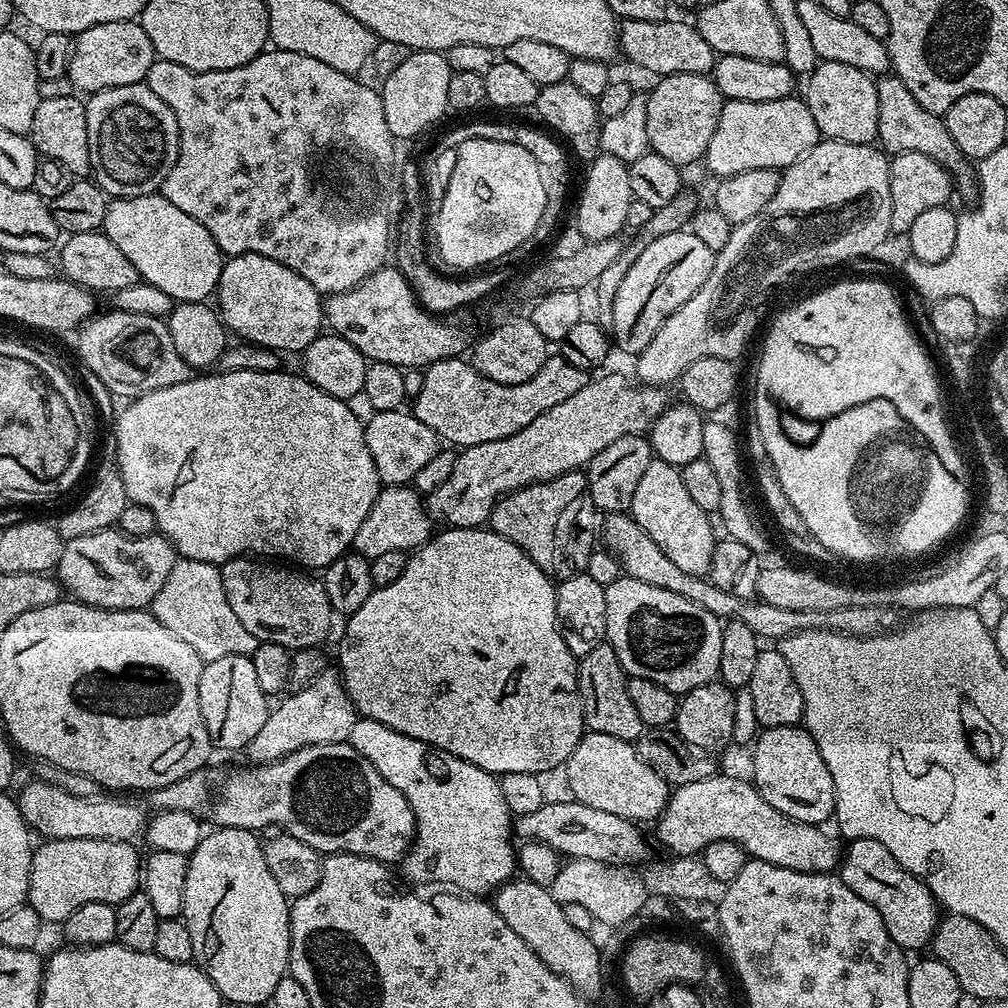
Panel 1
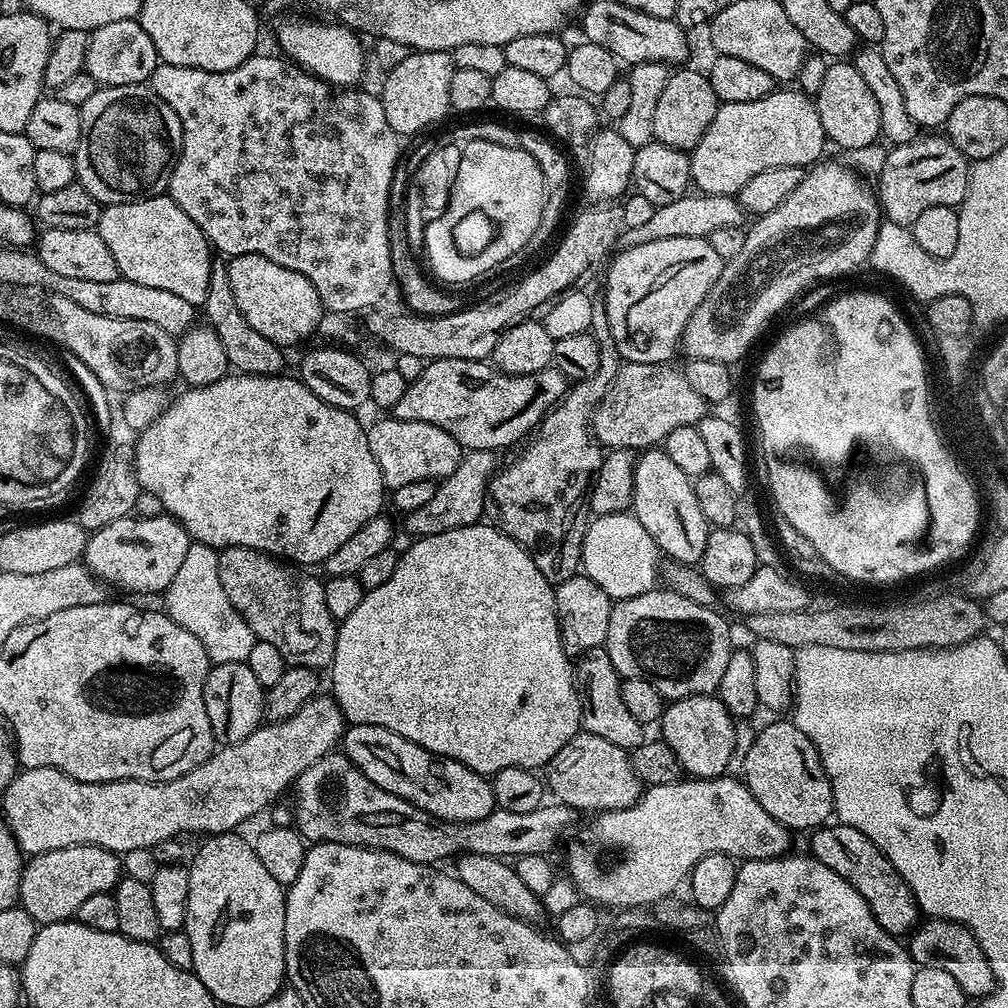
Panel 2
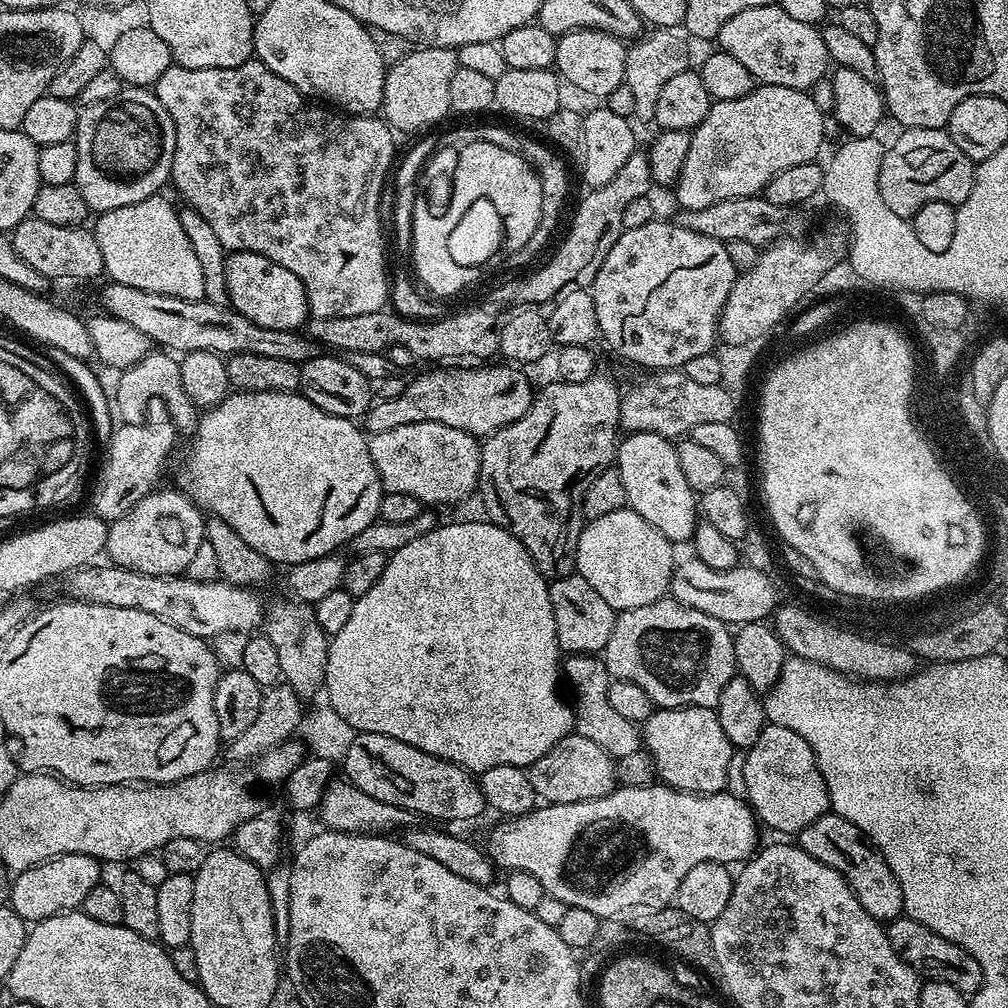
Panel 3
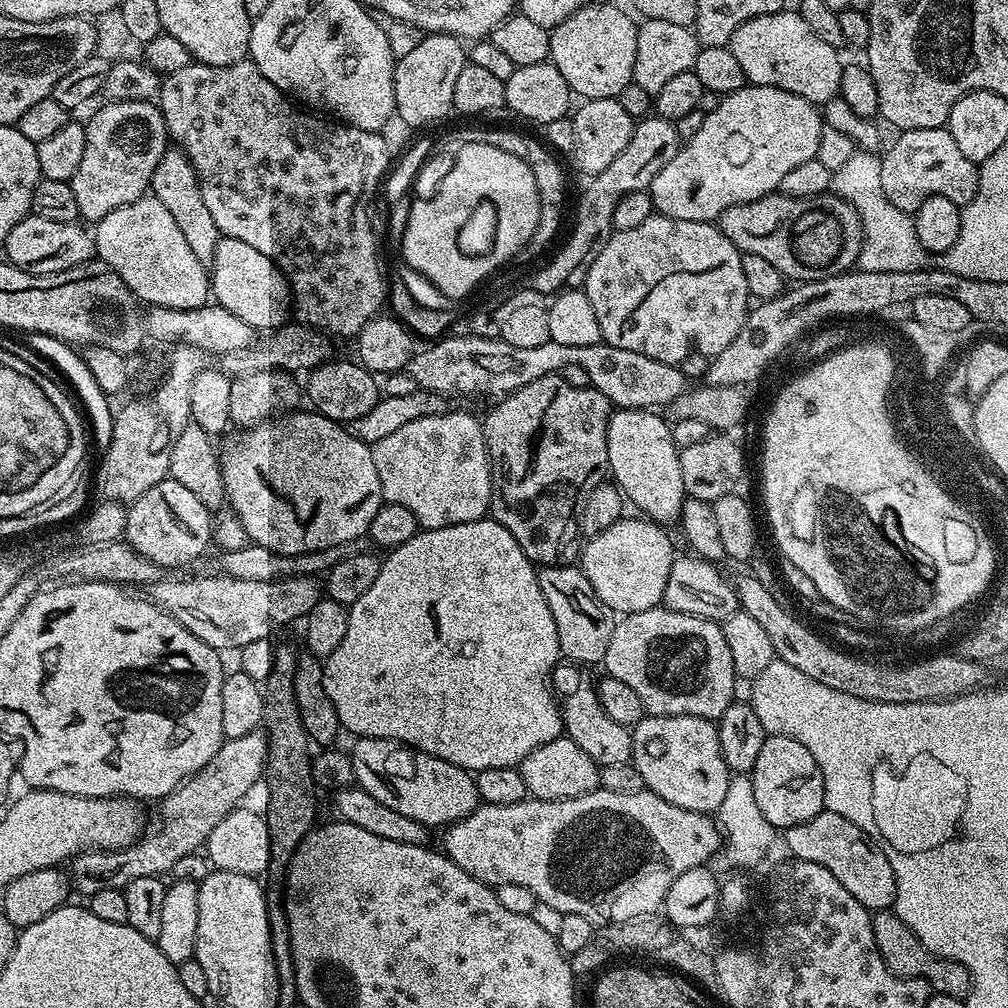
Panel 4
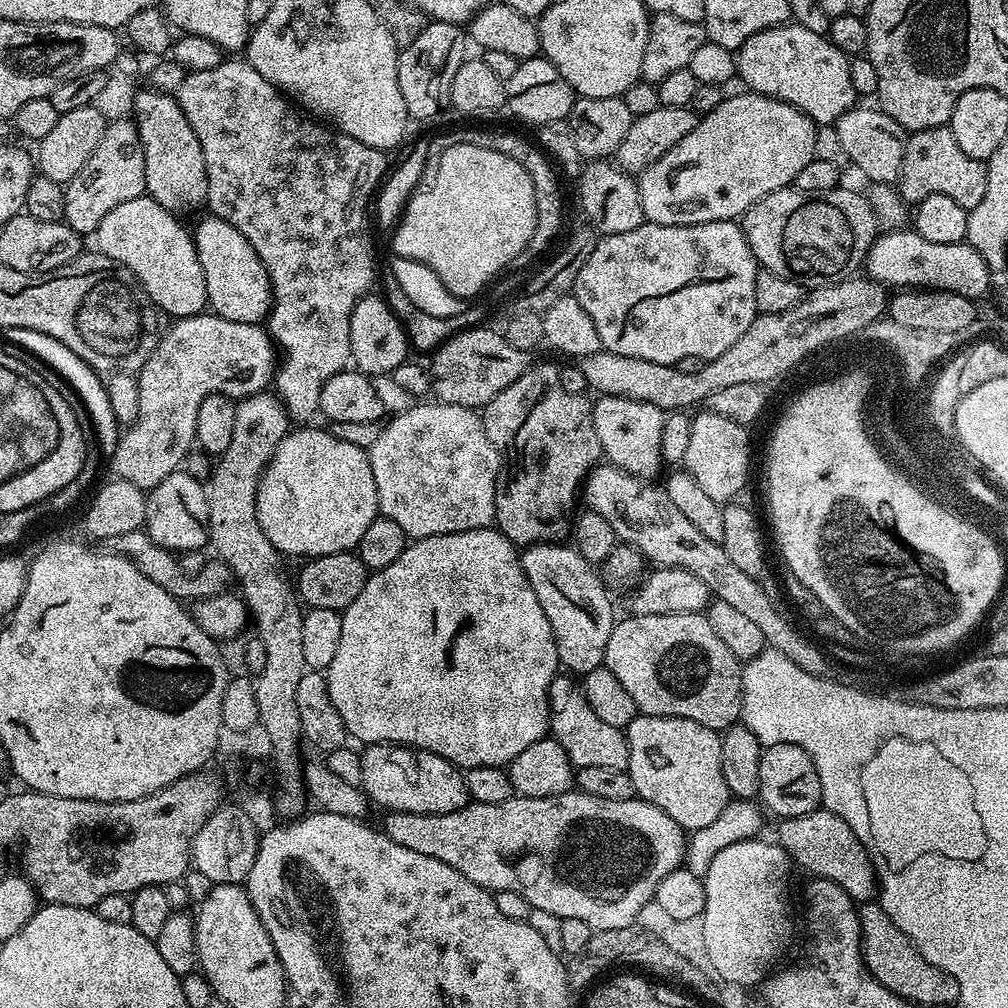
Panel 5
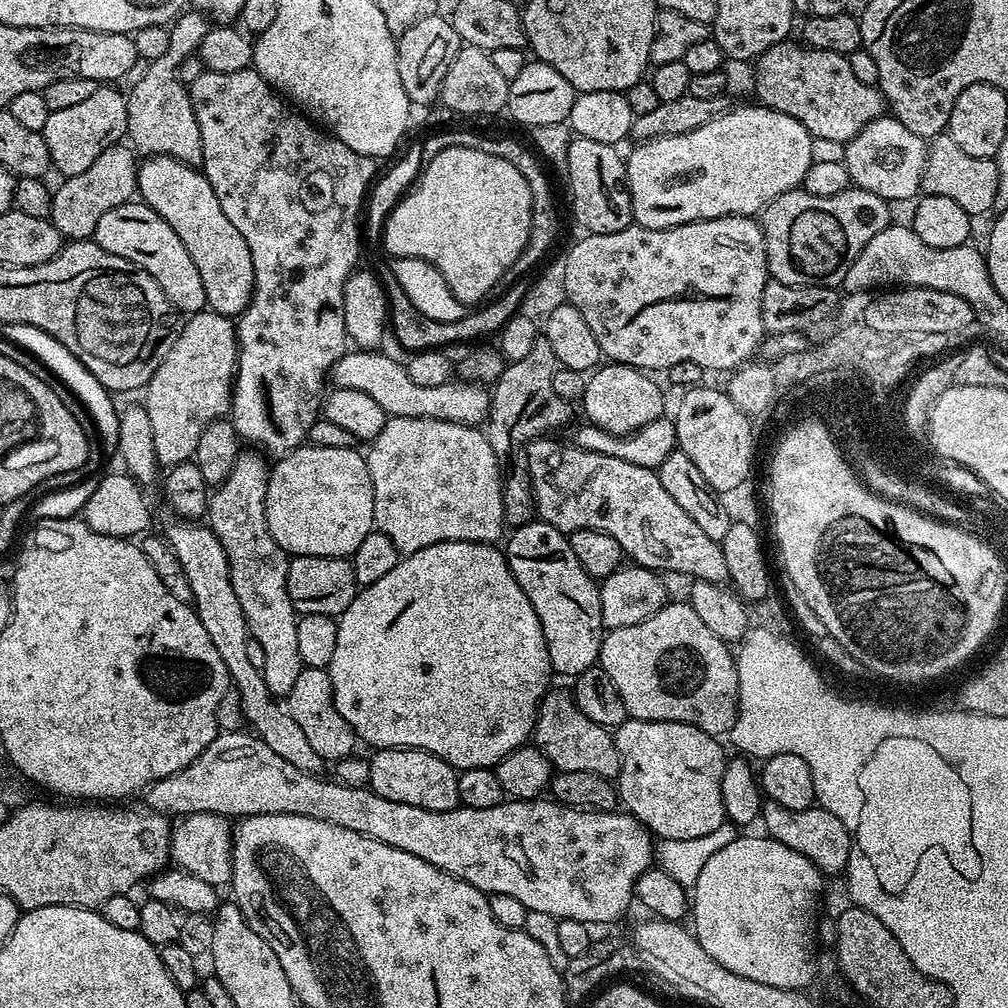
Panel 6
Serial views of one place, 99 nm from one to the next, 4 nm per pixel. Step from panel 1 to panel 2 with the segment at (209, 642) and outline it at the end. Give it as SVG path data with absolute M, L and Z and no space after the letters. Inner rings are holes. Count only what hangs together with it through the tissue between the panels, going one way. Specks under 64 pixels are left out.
M189 543L186 559L182 561L178 574L174 574L174 582L170 582L167 592L163 593L162 608L174 623L190 630L190 634L202 642L213 665L226 662L242 664L247 661L257 638L231 605L226 591L222 590L221 579L218 578L218 558L217 549L205 544Z

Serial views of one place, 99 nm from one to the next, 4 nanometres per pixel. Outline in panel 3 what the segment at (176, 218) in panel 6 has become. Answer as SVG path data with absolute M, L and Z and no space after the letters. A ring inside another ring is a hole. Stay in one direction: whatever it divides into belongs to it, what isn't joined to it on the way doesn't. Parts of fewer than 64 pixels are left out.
M234 252L226 262L228 304L242 313L247 320L266 330L294 332L305 327L309 319L306 290L286 266L278 266L270 258L253 252Z

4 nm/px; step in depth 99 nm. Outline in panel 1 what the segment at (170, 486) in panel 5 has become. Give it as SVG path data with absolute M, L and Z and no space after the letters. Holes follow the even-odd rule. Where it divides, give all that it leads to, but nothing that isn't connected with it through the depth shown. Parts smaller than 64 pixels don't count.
M120 530L95 532L67 541L54 575L63 591L81 604L110 610L147 609L176 565L178 553L164 536L123 536Z

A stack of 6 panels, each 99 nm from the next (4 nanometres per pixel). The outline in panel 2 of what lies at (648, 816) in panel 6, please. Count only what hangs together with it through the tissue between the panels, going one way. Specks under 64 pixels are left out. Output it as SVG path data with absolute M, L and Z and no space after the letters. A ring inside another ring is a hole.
M713 694L671 701L658 721L658 729L664 743L670 746L676 761L689 777L712 780L729 771L728 763L736 752L736 724L719 695Z

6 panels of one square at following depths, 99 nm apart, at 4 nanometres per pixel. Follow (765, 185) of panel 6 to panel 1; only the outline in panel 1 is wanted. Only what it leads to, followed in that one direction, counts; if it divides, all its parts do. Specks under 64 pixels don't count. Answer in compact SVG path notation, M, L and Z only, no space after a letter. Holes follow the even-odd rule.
M795 95L778 102L725 100L703 163L708 164L716 178L742 174L746 170L783 170L802 159L821 139L818 126L814 126L814 114L810 114L803 99Z

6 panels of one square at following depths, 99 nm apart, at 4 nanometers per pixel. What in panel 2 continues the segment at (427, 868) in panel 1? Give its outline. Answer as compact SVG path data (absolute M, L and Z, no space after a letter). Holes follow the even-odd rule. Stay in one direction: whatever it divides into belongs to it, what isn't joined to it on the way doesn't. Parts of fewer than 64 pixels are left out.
M348 724L342 737L345 756L382 790L398 794L406 802L418 806L442 820L481 820L496 807L491 783L462 762L435 756L430 750L373 724Z

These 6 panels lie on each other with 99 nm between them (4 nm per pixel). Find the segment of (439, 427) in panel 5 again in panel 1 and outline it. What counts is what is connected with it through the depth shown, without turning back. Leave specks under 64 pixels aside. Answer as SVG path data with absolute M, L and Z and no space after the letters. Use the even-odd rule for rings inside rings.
M408 410L372 412L369 417L364 424L364 437L366 446L370 446L370 458L374 458L381 485L404 486L415 481L418 470L422 470L422 466L437 454L436 432L426 426L426 422L418 422L418 418Z

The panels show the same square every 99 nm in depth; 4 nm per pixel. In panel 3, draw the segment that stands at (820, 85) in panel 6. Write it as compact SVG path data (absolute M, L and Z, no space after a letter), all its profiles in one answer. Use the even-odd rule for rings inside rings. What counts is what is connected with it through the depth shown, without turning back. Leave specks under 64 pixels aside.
M776 2L734 14L734 18L722 26L718 48L726 54L734 54L734 58L738 58L738 62L742 62L742 66L746 66L760 84L808 92L830 72L826 42L820 28L815 24L798 22L798 18L790 18L790 14L786 14L786 10L782 10Z

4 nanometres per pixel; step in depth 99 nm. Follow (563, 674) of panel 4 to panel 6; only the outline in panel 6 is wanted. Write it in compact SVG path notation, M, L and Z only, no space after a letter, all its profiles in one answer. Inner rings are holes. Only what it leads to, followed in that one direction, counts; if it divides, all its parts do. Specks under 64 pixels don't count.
M549 690L540 699L540 708L536 711L536 726L534 729L534 744L550 763L556 772L585 772L586 774L598 774L609 778L620 775L620 755L616 749L616 737L609 729L598 726L598 722L590 722L582 710L578 710L573 693L555 692Z

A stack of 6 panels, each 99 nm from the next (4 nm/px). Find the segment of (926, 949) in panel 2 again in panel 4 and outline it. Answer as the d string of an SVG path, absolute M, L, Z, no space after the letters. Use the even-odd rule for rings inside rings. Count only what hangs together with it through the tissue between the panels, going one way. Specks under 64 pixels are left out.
M873 911L872 929L874 942L878 946L878 954L882 954L882 962L886 962L886 966L895 976L925 980L933 993L942 996L967 997L968 991L972 989L972 979L966 966L953 960L943 960L933 952L927 952L920 945L920 939L909 930L906 922L902 922L902 918L896 916L895 911Z

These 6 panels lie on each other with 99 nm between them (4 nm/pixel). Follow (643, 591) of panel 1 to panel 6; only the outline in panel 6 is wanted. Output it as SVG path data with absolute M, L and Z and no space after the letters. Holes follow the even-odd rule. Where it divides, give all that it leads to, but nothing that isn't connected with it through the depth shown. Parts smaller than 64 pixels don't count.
M668 602L653 616L634 626L605 631L598 664L606 670L606 674L610 674L610 682L614 682L618 694L622 694L622 702L626 702L631 719L673 720L693 724L698 726L698 730L717 738L723 737L723 732L724 735L731 733L736 710L740 707L734 652L698 619L691 604Z

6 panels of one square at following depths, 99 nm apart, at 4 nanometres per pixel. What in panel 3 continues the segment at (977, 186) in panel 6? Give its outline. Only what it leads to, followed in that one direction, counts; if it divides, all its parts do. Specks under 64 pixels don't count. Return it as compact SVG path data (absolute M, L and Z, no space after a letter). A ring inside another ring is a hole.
M905 128L893 144L887 145L882 158L882 170L878 174L878 190L882 190L882 202L894 210L894 214L910 218L926 202L946 202L959 206L970 198L976 169L974 161L962 154L948 137L944 128Z

